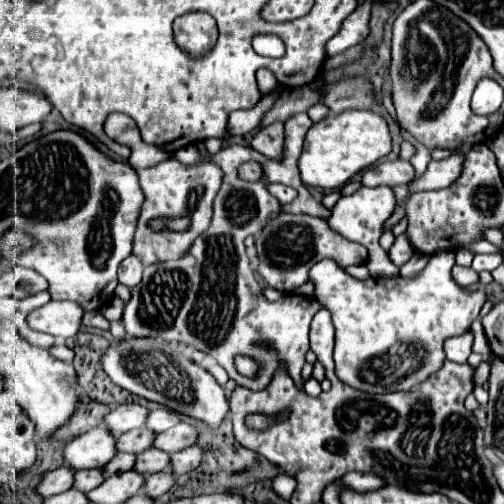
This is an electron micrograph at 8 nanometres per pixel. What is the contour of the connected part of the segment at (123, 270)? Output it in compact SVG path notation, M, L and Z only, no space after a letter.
M129 255L119 265L119 283L125 283L129 289L133 289L141 281L141 271L143 271L143 263L139 263L139 257Z

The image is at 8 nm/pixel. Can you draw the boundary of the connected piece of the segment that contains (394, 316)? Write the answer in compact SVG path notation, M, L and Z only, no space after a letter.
M441 251L439 255L433 255L429 259L425 271L421 271L415 279L369 277L365 281L357 281L341 267L337 267L335 261L331 259L319 261L309 271L309 277L315 281L315 299L319 299L333 315L335 323L333 359L337 377L341 381L347 381L351 387L359 391L393 393L393 391L409 391L413 385L425 381L431 373L439 371L445 361L443 341L447 337L455 337L469 331L471 323L479 317L479 311L487 299L485 291L469 293L461 289L451 277L453 265L455 265L455 253Z

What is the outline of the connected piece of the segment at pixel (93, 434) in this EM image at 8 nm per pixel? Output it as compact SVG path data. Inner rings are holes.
M95 427L79 437L75 437L65 447L65 459L69 467L75 471L79 469L93 469L105 467L115 457L115 437L107 427Z

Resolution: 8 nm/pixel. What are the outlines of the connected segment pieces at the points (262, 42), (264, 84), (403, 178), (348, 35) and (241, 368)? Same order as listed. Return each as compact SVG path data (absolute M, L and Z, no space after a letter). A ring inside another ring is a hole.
M259 33L253 37L253 49L265 57L281 57L285 53L285 43L277 35Z
M259 69L257 71L257 85L263 95L271 95L277 91L277 79L269 69Z
M383 161L377 163L373 167L369 167L363 177L361 183L367 187L379 187L379 185L403 185L409 183L413 177L413 167L409 161Z
M365 3L363 6L358 6L343 21L339 33L327 43L327 55L333 57L333 55L343 53L349 47L365 41L365 37L369 35L369 17L371 17L371 9Z
M237 357L235 359L235 365L237 365L237 371L241 375L255 375L255 363L249 359L249 357Z

